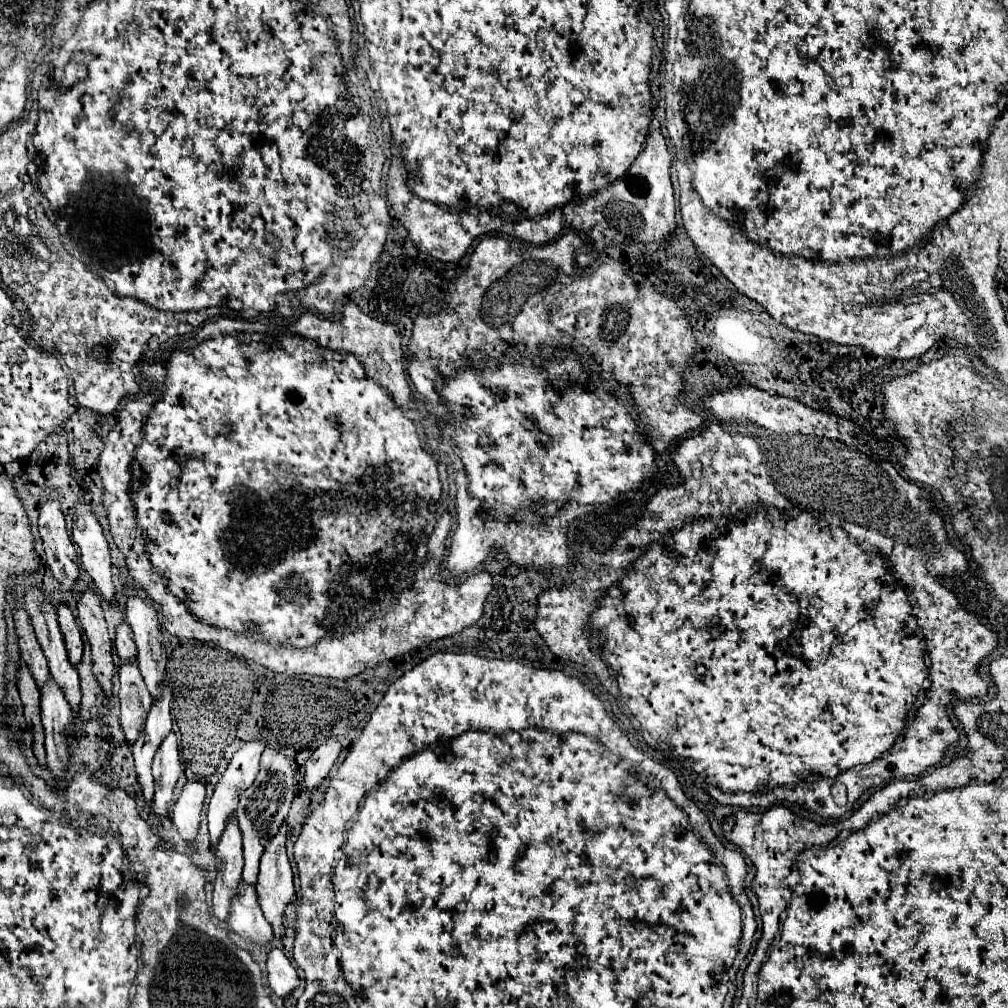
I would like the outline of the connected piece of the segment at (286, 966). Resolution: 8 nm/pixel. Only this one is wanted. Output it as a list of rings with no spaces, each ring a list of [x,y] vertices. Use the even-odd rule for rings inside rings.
[[[272,948],[268,952],[268,986],[274,992],[274,996],[290,996],[298,988],[298,984],[300,978],[290,960],[284,956],[280,948]]]

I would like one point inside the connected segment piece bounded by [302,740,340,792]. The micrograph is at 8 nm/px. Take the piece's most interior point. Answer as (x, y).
(318, 767)

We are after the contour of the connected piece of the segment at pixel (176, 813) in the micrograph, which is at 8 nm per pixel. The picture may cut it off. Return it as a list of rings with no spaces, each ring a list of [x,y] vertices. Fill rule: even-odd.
[[[188,780],[182,788],[180,798],[176,800],[176,804],[172,808],[172,822],[178,828],[182,840],[186,840],[186,842],[192,842],[198,834],[204,798],[206,798],[204,784]]]

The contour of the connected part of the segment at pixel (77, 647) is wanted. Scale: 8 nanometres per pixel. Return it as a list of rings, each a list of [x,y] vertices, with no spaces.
[[[66,604],[58,606],[58,624],[60,624],[60,632],[68,650],[68,660],[72,662],[72,666],[78,666],[82,658],[82,638],[80,638],[78,624]]]

